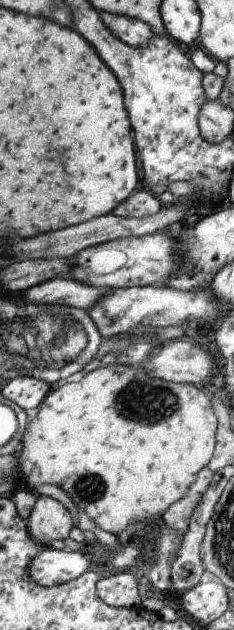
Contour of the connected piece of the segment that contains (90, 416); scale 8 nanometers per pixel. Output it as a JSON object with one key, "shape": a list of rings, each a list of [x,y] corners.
{"shape":[[[113,365],[103,366],[95,371],[88,373],[78,382],[66,382],[53,386],[52,390],[46,395],[42,405],[35,412],[30,414],[29,426],[23,437],[23,449],[18,455],[19,471],[26,481],[26,485],[32,489],[38,485],[48,484],[56,485],[62,491],[66,492],[74,504],[80,509],[86,511],[86,515],[96,523],[105,532],[118,535],[136,523],[142,523],[146,519],[161,520],[163,514],[168,510],[170,505],[182,499],[186,491],[198,476],[198,473],[208,466],[212,460],[214,449],[217,441],[218,417],[212,409],[212,401],[206,397],[206,393],[196,389],[195,385],[190,383],[176,384],[158,377],[152,377],[146,373],[146,369],[134,365]]]}

